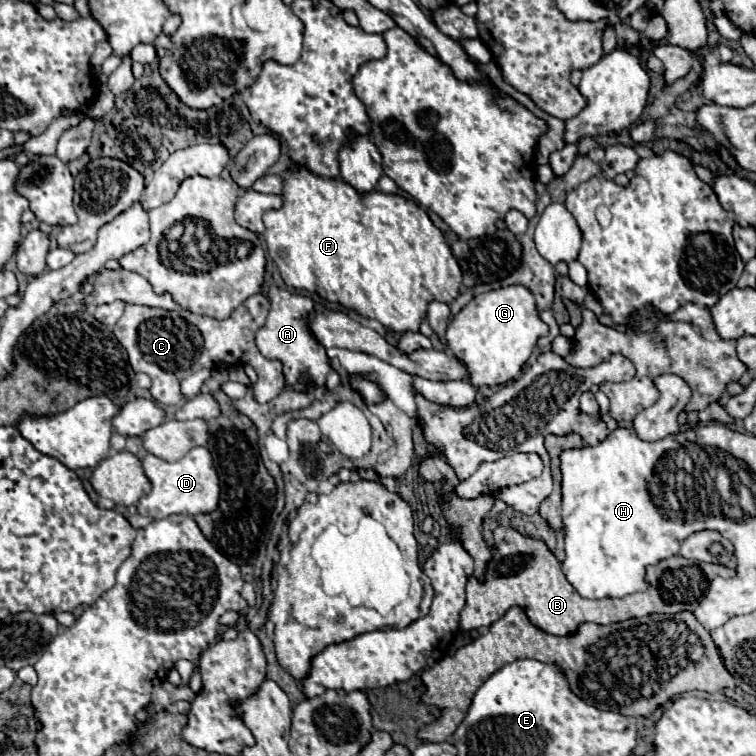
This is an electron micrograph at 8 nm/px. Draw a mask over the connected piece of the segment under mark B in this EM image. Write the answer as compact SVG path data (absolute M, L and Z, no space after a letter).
M510 527L494 529L494 555L486 565L484 581L476 577L468 579L466 585L466 607L462 609L460 629L464 633L488 627L498 621L510 607L518 605L526 611L532 625L550 635L568 635L580 623L592 621L598 625L612 625L626 621L630 617L644 617L652 613L680 613L692 611L696 607L696 587L706 583L706 575L696 561L674 555L646 569L648 589L642 593L632 593L626 597L606 597L606 599L584 599L566 581L562 567L554 553L544 545L544 541L534 541Z

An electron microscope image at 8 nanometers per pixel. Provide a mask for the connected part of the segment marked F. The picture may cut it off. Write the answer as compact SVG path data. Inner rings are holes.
M298 167L298 171L284 181L282 197L282 209L264 215L264 237L268 253L288 287L318 293L322 299L340 303L362 317L376 319L388 331L396 333L418 331L420 323L426 319L428 303L442 301L450 305L458 297L462 285L458 261L446 245L440 229L434 227L426 211L414 205L414 201L380 191L360 195L344 181L316 177L304 167Z

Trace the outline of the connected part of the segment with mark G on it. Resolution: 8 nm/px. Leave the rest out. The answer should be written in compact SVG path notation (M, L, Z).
M508 285L476 295L446 329L450 351L468 367L468 381L488 387L514 379L542 335L548 335L548 325L540 319L534 295L524 285Z

